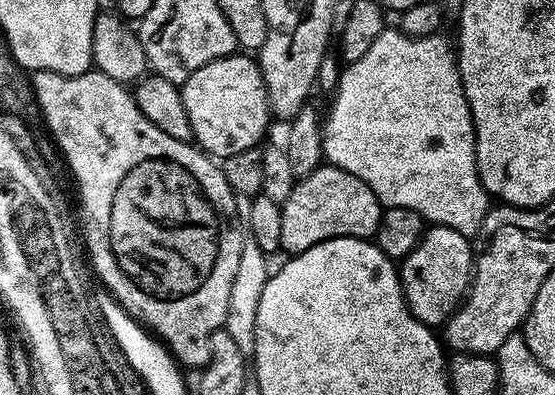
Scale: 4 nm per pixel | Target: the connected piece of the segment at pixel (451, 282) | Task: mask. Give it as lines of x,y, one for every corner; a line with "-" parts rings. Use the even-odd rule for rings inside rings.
431,225
424,232
423,237
417,243
417,247
413,247
413,251
409,251
409,255
402,258
398,270
399,282
403,284
403,298
407,300
411,314
423,325
442,326
462,302
470,286
473,272
472,242
465,235
461,235
461,231
453,231
453,227

